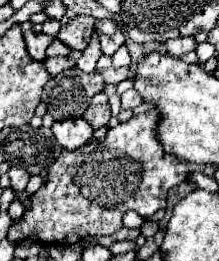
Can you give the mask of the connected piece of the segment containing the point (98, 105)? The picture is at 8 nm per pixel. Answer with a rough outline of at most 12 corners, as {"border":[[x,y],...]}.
{"border":[[93,97],[83,119],[97,129],[109,123],[109,101]]}

